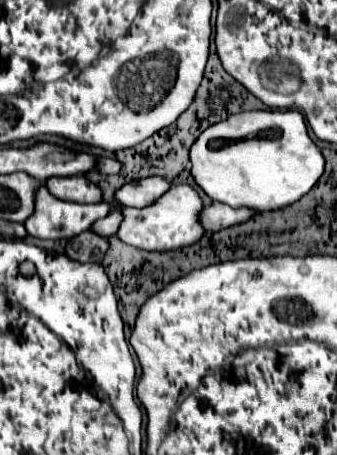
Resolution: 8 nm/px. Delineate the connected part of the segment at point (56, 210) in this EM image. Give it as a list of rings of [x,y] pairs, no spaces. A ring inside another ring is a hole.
[[[48,189],[38,193],[38,205],[34,215],[24,223],[26,231],[38,239],[72,239],[82,231],[88,231],[96,219],[106,217],[108,203],[80,205],[56,199]]]

